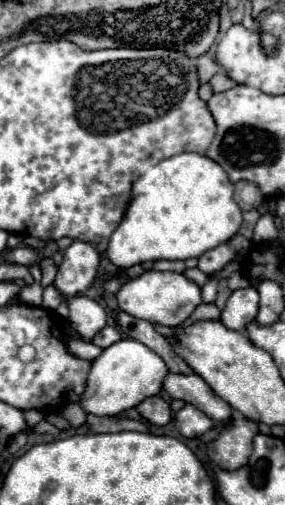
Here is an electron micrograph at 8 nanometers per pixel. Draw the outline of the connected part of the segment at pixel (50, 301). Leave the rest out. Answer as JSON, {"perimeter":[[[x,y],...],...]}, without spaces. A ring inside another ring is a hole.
{"perimeter":[[[49,285],[49,287],[45,289],[45,295],[43,295],[43,307],[45,307],[45,309],[55,311],[55,309],[59,307],[59,303],[61,303],[59,293],[55,291],[55,287],[53,287],[53,285]],[[47,293],[49,293],[49,295],[47,295]]]}

